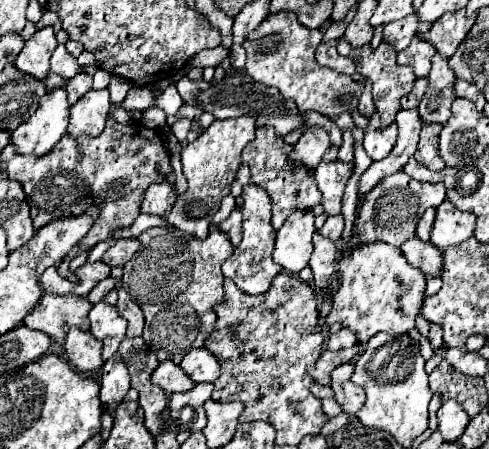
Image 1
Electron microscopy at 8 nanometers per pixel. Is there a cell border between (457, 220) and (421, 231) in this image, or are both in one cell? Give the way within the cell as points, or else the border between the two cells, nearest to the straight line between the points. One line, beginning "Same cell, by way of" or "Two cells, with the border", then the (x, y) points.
Two cells, with the border (430, 241), (430, 232), (435, 218), (436, 209)

